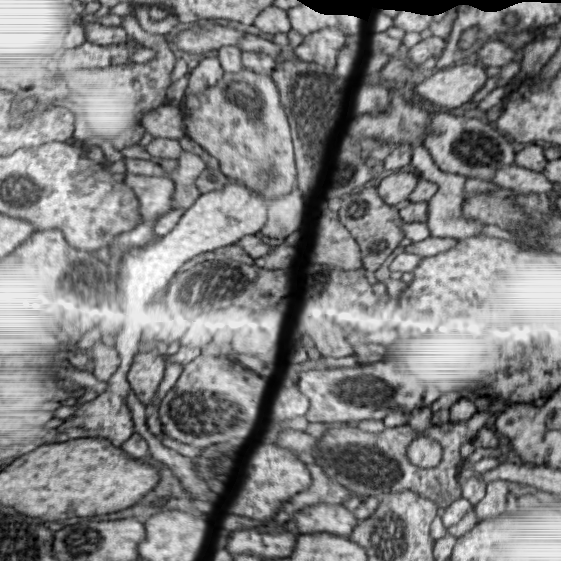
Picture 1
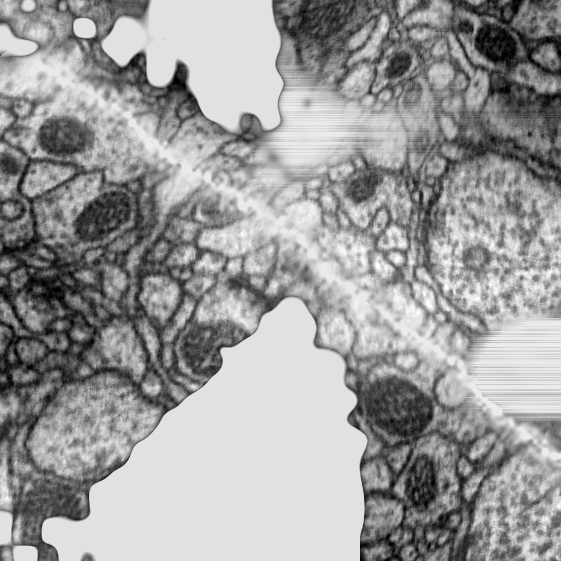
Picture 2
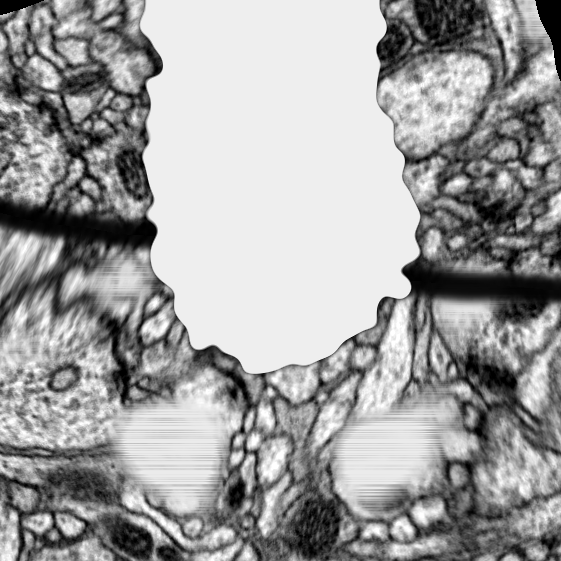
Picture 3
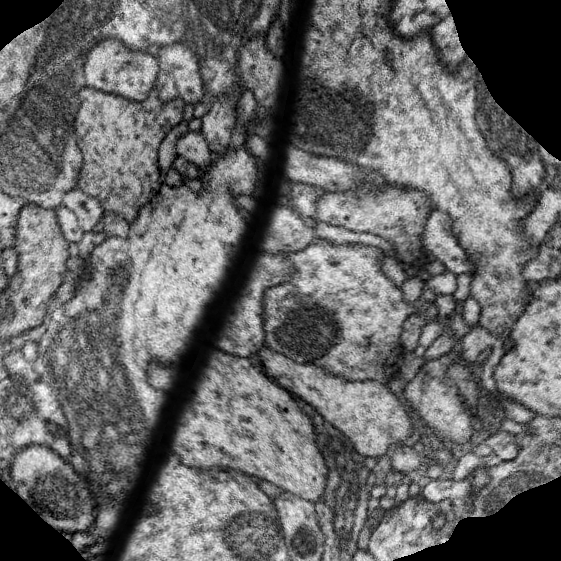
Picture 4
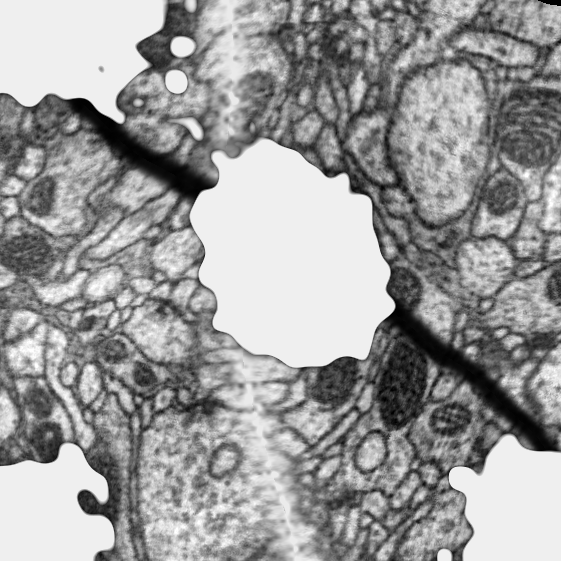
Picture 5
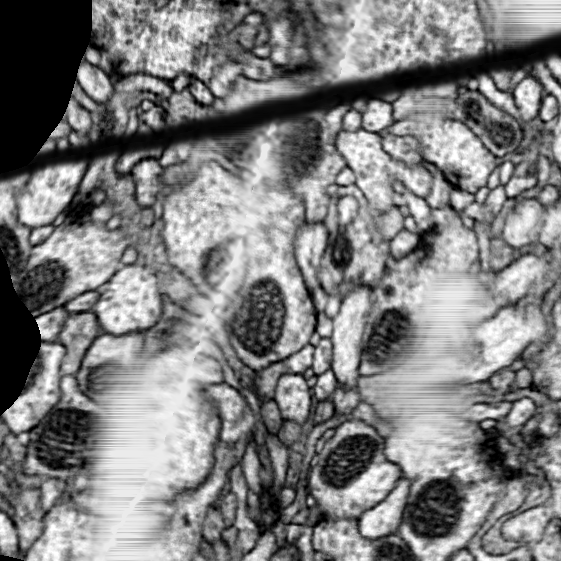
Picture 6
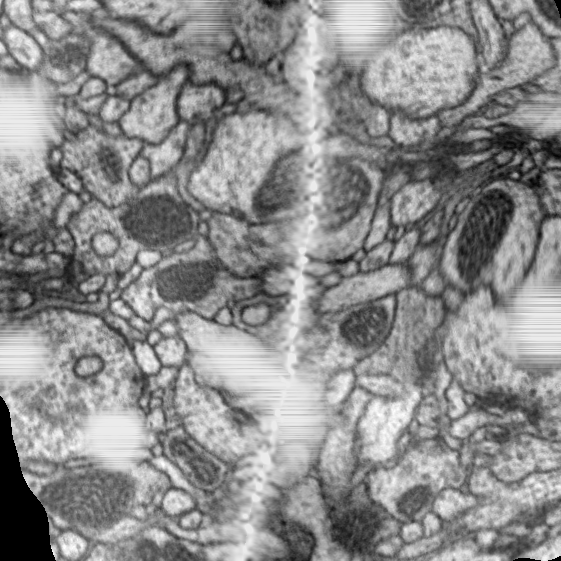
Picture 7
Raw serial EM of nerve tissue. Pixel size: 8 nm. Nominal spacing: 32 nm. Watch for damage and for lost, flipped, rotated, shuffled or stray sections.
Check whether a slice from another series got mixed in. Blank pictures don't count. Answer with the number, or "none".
4

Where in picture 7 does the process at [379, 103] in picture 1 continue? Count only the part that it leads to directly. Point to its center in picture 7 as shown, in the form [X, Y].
[267, 545]

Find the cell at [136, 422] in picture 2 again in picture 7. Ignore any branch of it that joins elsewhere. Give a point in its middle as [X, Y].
[420, 74]

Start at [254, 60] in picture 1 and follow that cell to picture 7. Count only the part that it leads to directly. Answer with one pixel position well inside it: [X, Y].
[410, 530]

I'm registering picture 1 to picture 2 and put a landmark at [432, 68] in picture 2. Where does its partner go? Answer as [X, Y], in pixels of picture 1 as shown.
[384, 182]

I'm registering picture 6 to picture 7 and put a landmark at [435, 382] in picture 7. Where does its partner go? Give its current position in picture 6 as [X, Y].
[463, 397]

